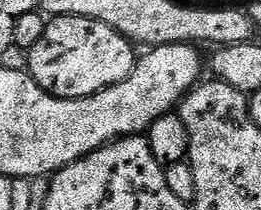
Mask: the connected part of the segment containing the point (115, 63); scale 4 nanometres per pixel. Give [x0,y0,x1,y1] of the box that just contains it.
[27,16,137,98]

